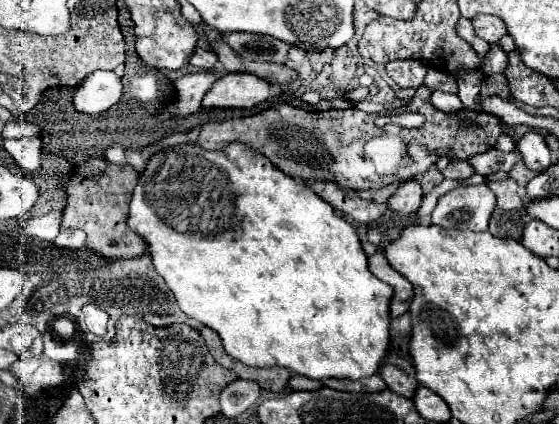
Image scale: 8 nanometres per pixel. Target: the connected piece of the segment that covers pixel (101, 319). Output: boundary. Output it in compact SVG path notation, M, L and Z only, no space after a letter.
M86 305L84 307L84 317L86 317L86 325L88 325L88 331L102 337L106 335L106 325L108 325L108 315L98 309L96 305Z

